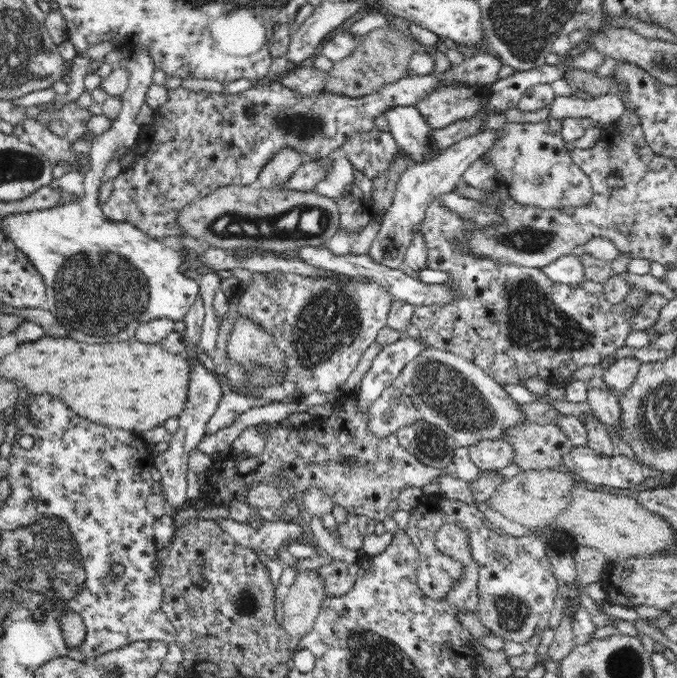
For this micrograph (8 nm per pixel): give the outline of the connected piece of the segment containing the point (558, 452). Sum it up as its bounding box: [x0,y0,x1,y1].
[503,423,573,471]

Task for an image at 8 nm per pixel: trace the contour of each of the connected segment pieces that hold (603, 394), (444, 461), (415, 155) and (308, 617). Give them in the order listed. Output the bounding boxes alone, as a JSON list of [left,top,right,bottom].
[[587,387,621,428],[396,420,457,470],[383,106,437,163],[280,570,327,638]]

